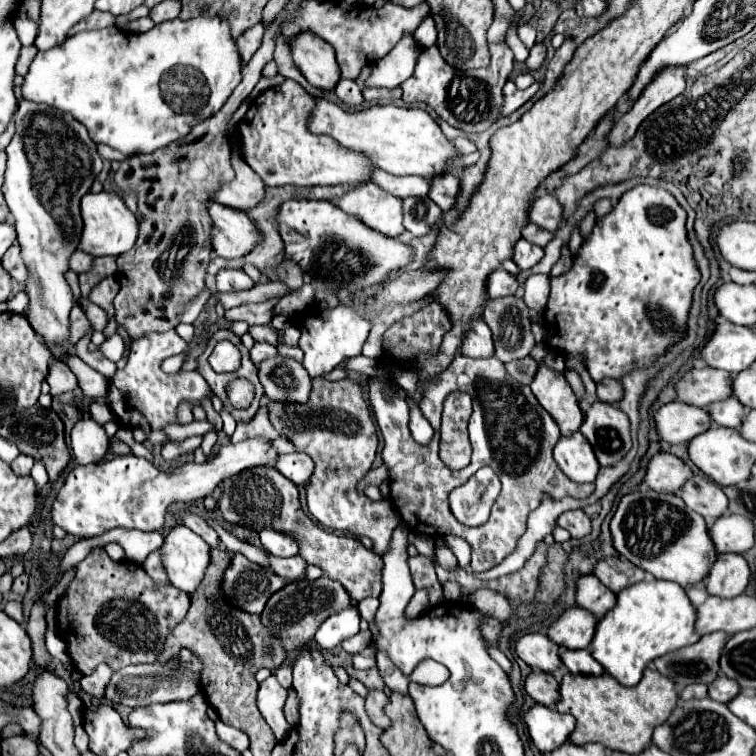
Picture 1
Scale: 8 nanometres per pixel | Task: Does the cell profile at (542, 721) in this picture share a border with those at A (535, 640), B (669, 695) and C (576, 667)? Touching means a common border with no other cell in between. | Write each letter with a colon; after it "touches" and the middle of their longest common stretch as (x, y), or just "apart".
A: apart
B: touches (572, 716)
C: apart

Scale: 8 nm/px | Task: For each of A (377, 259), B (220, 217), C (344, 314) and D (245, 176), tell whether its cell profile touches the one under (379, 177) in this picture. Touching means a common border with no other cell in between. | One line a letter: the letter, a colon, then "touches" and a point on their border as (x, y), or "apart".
A: apart
B: apart
C: apart
D: apart

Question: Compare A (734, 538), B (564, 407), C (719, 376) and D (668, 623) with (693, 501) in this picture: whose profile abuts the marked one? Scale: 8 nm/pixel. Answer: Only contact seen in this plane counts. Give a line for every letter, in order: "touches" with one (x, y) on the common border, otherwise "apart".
A: touches (716, 519)
B: apart
C: apart
D: apart

